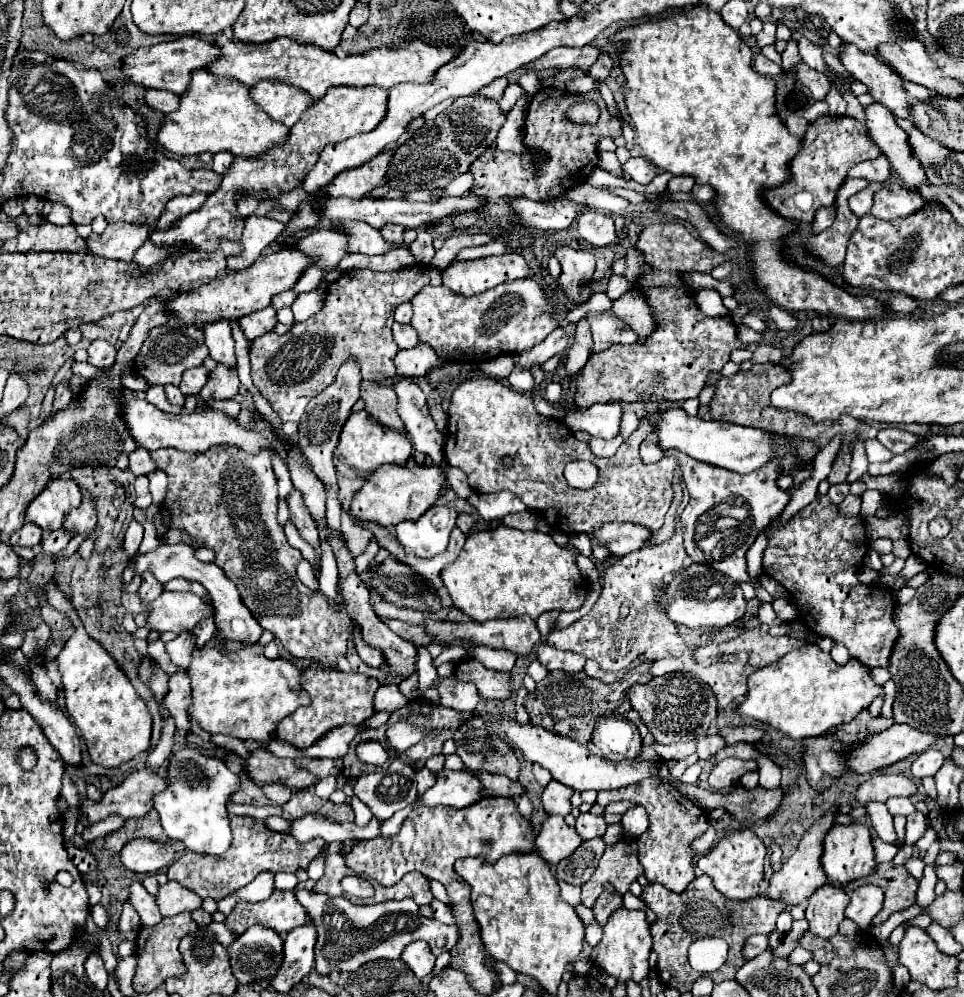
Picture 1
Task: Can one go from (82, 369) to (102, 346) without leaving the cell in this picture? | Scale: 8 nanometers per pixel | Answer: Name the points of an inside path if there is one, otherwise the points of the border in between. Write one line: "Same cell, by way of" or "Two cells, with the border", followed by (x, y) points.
Two cells, with the border (88, 362), (92, 364), (92, 366), (96, 366), (96, 368), (104, 369)

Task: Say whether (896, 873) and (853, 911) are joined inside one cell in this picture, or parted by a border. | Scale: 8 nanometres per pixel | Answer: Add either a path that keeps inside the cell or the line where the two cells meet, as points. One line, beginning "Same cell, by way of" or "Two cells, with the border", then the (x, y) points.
Two cells, with the border (850, 891), (854, 891), (863, 885), (879, 886), (883, 890), (885, 894), (883, 907), (876, 917), (873, 918), (873, 925)

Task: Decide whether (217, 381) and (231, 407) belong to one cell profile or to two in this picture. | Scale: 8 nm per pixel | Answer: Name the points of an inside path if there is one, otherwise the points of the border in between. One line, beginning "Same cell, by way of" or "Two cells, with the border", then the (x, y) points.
Two cells, with the border (200, 401), (210, 401), (213, 399), (218, 401), (224, 401), (234, 399)

